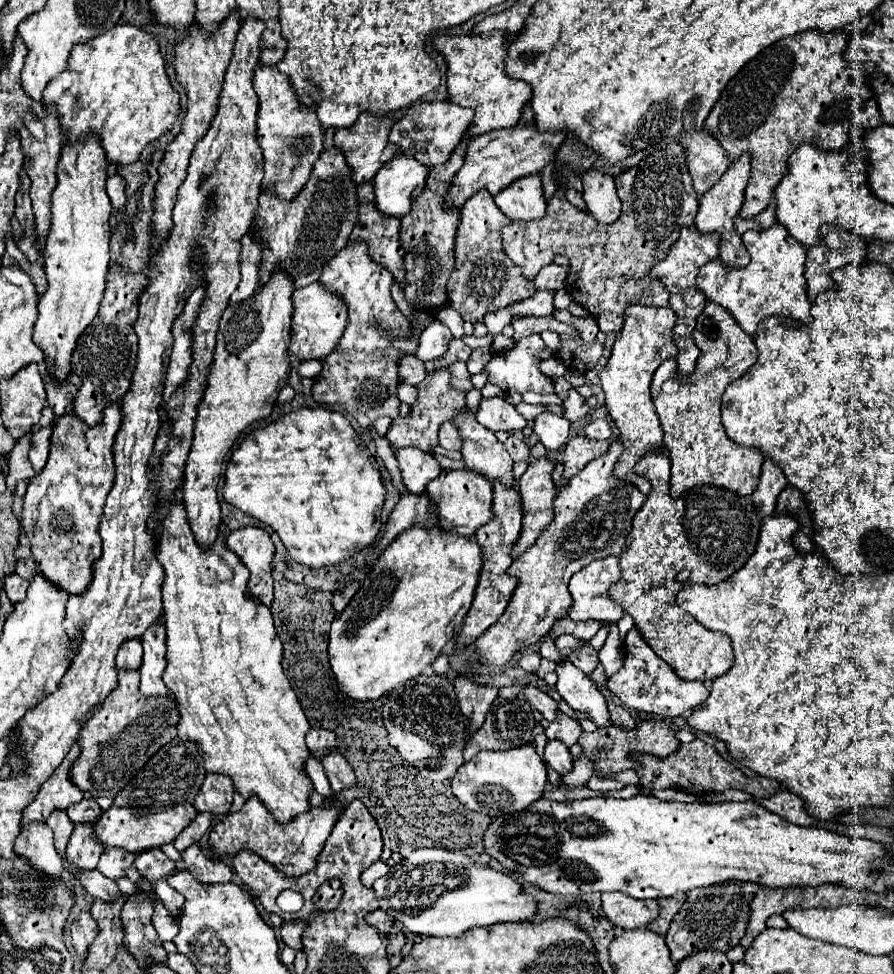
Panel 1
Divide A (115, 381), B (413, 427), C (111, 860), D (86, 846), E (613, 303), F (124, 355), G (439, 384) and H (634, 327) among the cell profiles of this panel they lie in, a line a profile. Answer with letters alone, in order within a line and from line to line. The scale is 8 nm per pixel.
A F
B G
C
D
E
H

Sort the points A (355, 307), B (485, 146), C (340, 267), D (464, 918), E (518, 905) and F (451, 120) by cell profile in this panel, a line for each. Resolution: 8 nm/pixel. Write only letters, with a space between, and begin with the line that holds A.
A C
B
D E
F

